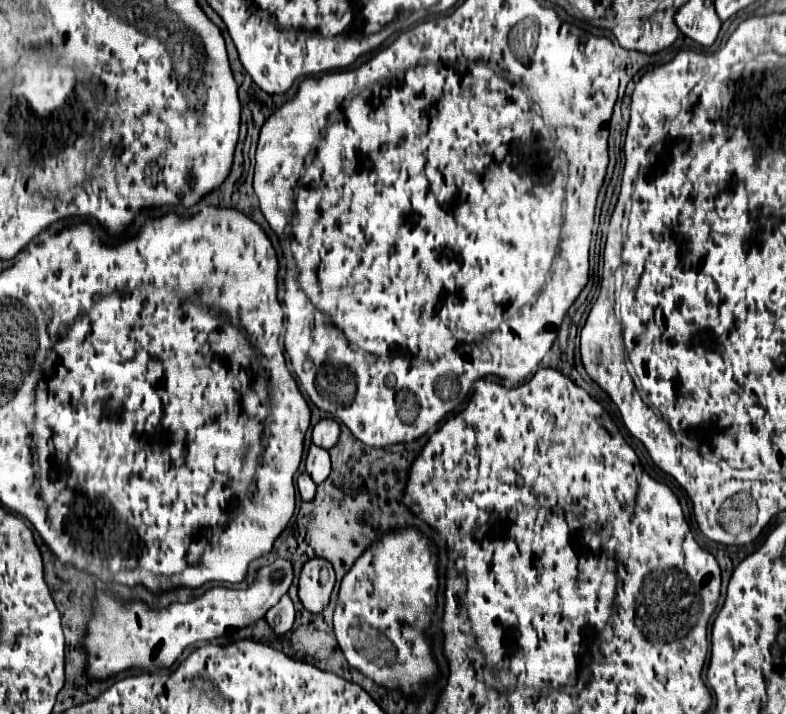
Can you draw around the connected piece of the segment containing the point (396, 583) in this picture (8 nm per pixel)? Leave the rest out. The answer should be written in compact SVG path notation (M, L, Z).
M407 528L387 532L387 536L375 542L343 578L335 606L335 638L349 666L357 668L377 684L387 688L401 688L405 694L415 694L421 690L423 682L433 680L437 674L437 664L423 632L427 630L429 616L435 612L437 586L437 550L417 530Z

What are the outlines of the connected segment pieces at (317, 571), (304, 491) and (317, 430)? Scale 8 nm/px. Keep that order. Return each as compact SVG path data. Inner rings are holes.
M313 558L303 566L299 578L299 598L309 612L317 614L327 606L333 586L335 586L335 570L331 568L329 560Z
M301 474L299 480L297 480L297 488L299 488L299 494L303 498L303 502L311 502L315 498L315 492L317 492L317 484L307 476L307 474Z
M325 418L313 428L311 438L313 438L313 444L329 450L339 442L339 432L341 432L339 424L333 418Z

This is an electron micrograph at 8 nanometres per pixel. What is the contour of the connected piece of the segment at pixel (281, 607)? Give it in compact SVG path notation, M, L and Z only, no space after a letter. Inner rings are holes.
M283 594L281 600L265 614L265 618L275 628L277 634L289 632L293 626L293 620L295 620L295 606L293 606L293 600L289 598L289 594Z

